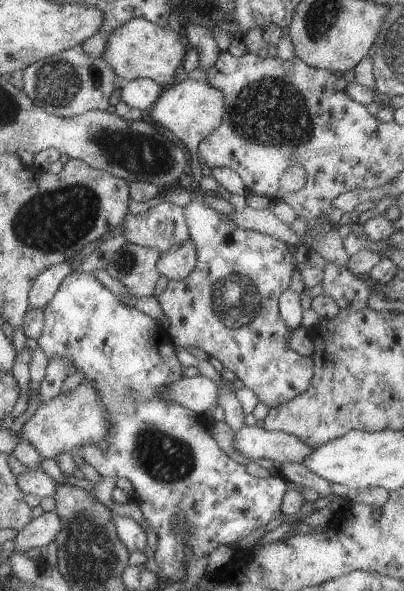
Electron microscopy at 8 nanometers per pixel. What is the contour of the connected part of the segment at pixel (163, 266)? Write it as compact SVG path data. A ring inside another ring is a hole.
M187 240L178 247L167 248L158 257L157 268L160 275L168 280L183 279L196 264L196 247Z

